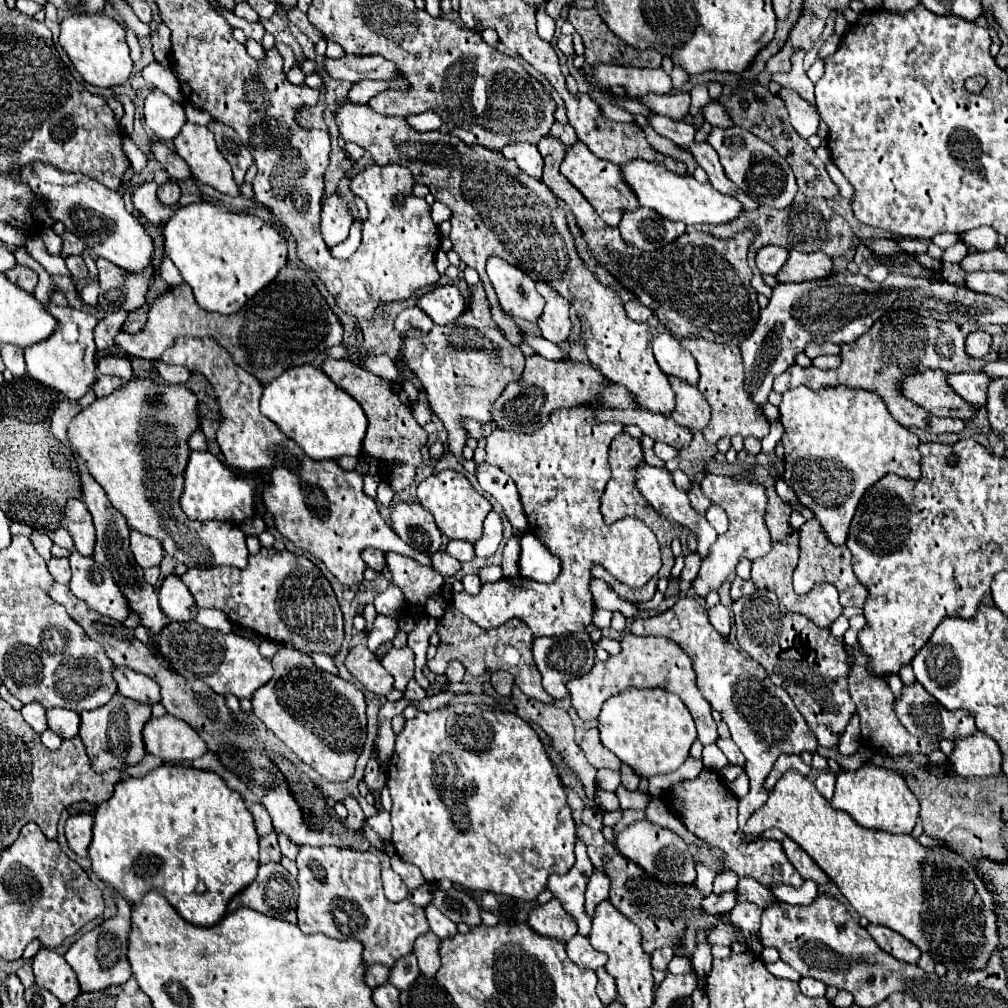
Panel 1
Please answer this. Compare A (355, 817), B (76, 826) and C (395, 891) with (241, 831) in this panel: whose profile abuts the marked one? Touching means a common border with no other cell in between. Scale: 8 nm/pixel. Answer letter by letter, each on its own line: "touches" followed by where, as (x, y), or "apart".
A: apart
B: touches (92, 835)
C: apart

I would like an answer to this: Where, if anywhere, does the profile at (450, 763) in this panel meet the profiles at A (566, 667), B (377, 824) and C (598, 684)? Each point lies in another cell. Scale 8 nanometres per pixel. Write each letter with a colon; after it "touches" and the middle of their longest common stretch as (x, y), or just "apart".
A: apart
B: touches (392, 827)
C: apart

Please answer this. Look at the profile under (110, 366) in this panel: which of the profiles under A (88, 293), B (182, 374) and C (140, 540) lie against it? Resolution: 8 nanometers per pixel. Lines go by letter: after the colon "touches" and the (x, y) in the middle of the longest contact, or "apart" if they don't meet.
A: apart
B: apart
C: apart

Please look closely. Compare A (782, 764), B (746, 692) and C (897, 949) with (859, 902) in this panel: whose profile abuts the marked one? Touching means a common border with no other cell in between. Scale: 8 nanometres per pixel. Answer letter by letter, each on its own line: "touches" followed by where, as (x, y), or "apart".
A: touches (783, 773)
B: touches (755, 810)
C: touches (899, 934)

